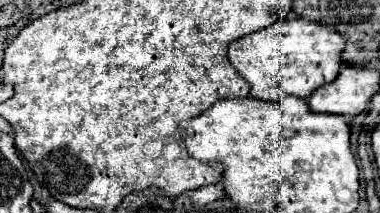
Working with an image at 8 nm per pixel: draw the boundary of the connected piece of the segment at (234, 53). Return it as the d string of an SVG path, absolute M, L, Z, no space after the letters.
M295 18L295 20L279 20L267 28L263 28L261 32L243 36L239 40L235 40L229 46L229 60L233 64L233 68L251 84L251 96L259 98L259 100L279 100L285 94L297 96L307 100L313 90L317 90L323 84L329 84L337 78L339 68L343 64L341 52L345 48L345 38L331 26L323 26L319 22L313 20L303 20L303 18Z

